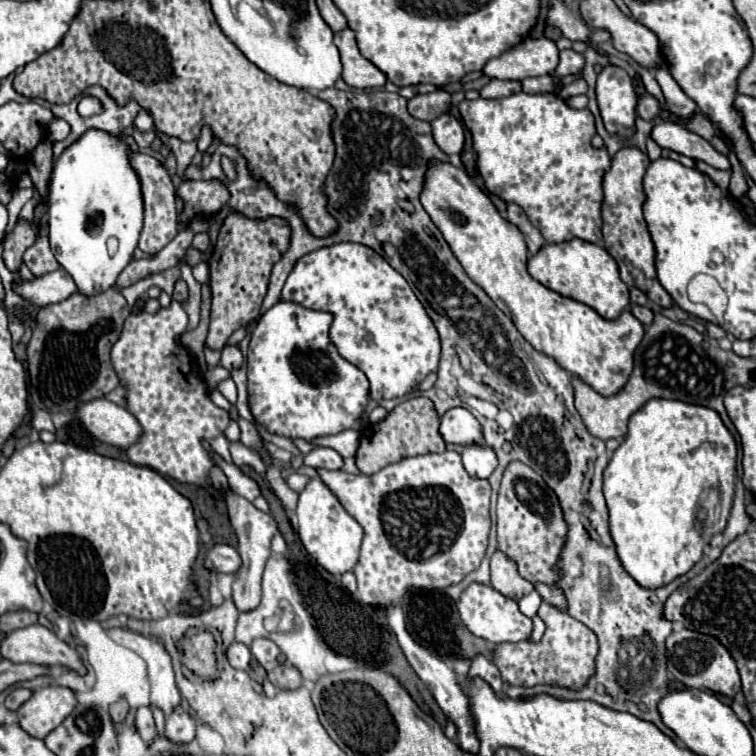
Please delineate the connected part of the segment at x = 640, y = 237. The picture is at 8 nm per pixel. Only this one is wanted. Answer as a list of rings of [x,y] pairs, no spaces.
[[[623,148],[613,156],[611,170],[603,178],[603,192],[605,192],[603,246],[615,258],[621,272],[621,280],[627,286],[635,286],[641,292],[645,292],[653,308],[661,310],[661,308],[671,308],[675,304],[655,274],[655,246],[651,242],[651,234],[643,218],[643,202],[645,202],[643,176],[649,164],[651,160],[647,158],[647,154],[643,154],[637,148]]]

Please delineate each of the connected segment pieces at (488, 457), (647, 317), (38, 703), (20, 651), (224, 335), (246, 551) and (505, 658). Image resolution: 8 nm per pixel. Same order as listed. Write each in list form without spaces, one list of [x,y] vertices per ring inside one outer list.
[[[467,444],[461,456],[465,470],[475,478],[489,478],[491,472],[497,468],[495,450],[487,444]]]
[[[631,304],[631,312],[637,320],[641,320],[645,326],[649,326],[653,322],[653,310],[651,308],[645,308],[645,306],[639,306],[639,304]]]
[[[47,686],[37,690],[19,710],[19,724],[35,738],[45,738],[55,730],[77,706],[75,692],[63,686]]]
[[[41,624],[19,628],[7,634],[7,638],[1,642],[1,654],[11,662],[63,666],[81,676],[87,674],[77,650]]]
[[[229,214],[219,238],[223,238],[223,254],[213,250],[209,268],[211,268],[211,322],[207,334],[207,346],[213,350],[221,350],[227,338],[253,322],[259,316],[261,302],[267,292],[267,282],[271,276],[271,266],[281,258],[290,244],[290,228],[285,220],[267,218],[267,220],[251,220],[243,214]]]
[[[233,492],[228,493],[226,504],[229,520],[237,532],[237,538],[239,538],[237,550],[243,558],[243,566],[237,572],[237,578],[233,582],[233,602],[239,612],[247,612],[247,610],[255,610],[255,606],[259,606],[261,574],[263,574],[265,562],[271,554],[271,538],[277,534],[277,524],[271,514],[257,510],[250,501]]]
[[[549,602],[539,606],[537,616],[547,624],[545,636],[539,644],[533,642],[515,642],[515,644],[497,644],[493,650],[493,662],[501,670],[501,676],[509,684],[535,686],[535,684],[559,684],[579,690],[595,674],[595,656],[597,656],[597,638],[583,626],[579,620],[571,618],[567,612],[561,612]]]

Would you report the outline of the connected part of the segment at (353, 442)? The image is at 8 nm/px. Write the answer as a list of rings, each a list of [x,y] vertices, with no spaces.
[[[353,430],[353,432],[339,432],[335,436],[319,438],[319,440],[315,440],[315,444],[317,446],[331,446],[343,458],[349,458],[349,456],[355,456],[355,452],[359,448],[359,432],[357,430]]]

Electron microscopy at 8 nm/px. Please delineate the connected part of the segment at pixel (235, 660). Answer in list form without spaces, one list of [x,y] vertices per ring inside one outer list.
[[[233,642],[227,650],[227,658],[229,658],[229,664],[233,668],[239,668],[239,670],[247,670],[249,668],[249,662],[251,662],[251,650],[245,646],[245,644],[239,644],[239,642]]]

